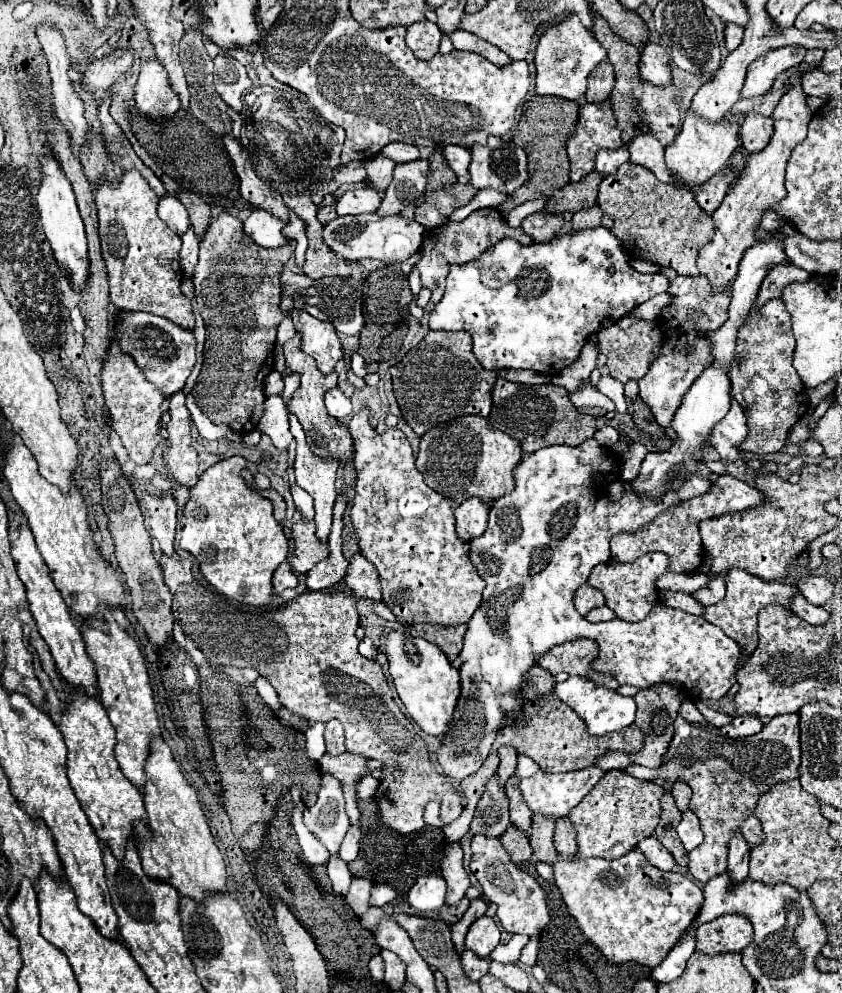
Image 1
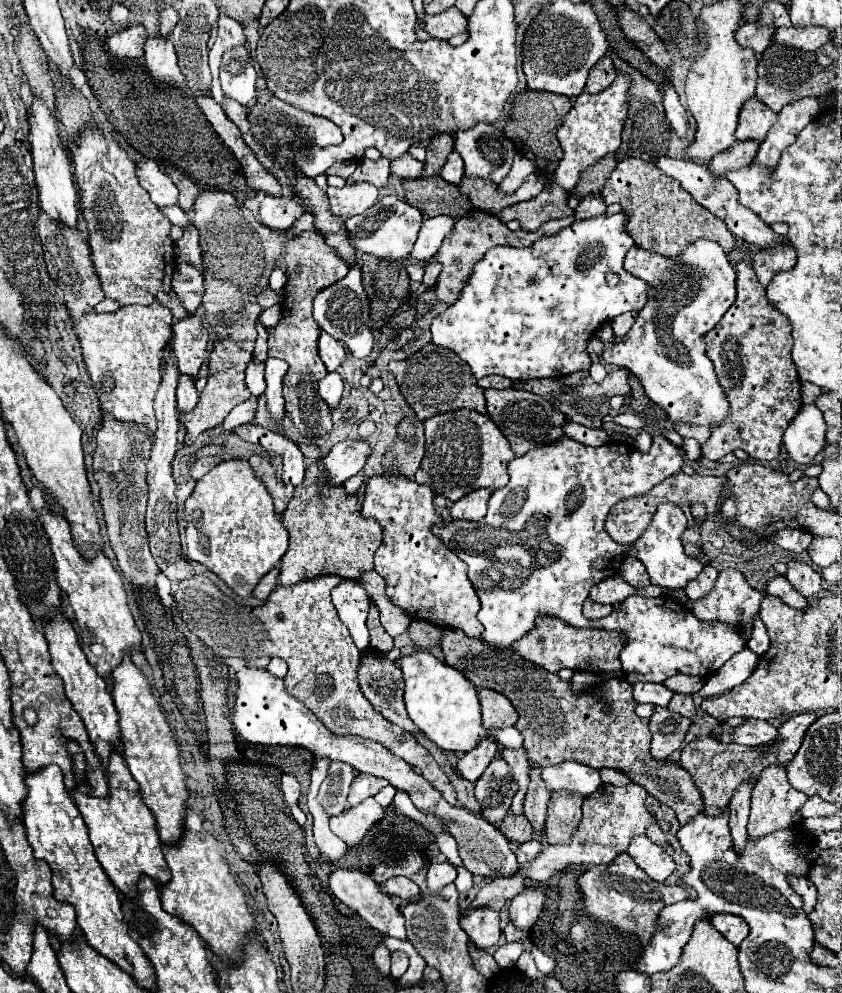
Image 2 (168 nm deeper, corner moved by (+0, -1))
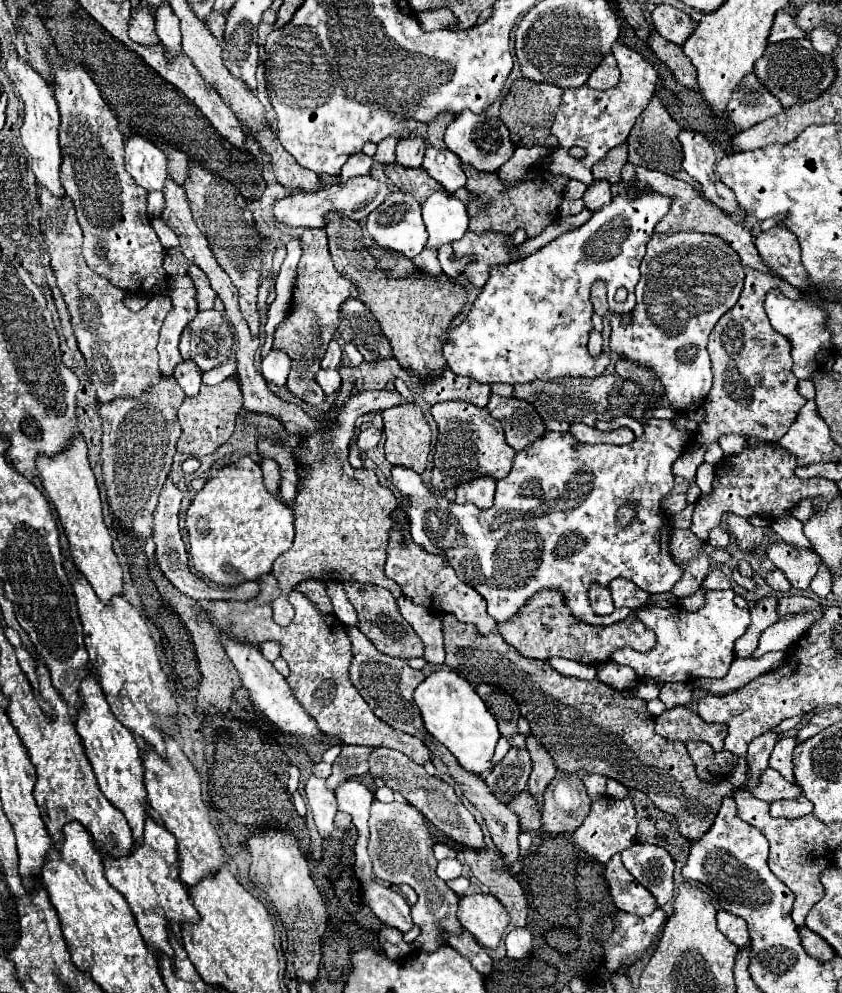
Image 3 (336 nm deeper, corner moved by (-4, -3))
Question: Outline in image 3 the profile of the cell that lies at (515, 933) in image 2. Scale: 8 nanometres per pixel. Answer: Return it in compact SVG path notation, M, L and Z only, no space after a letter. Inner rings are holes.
M527 927L511 929L505 937L505 945L507 945L507 957L511 957L511 959L527 957L533 947L533 935Z

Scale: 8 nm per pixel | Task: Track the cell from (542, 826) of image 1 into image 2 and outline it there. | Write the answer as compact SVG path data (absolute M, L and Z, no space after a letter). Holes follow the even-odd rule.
M531 765L529 789L527 789L527 795L525 795L523 813L529 819L529 823L533 825L533 829L535 829L537 835L543 835L549 797L551 797L551 793L545 789L545 781L541 781L541 767Z

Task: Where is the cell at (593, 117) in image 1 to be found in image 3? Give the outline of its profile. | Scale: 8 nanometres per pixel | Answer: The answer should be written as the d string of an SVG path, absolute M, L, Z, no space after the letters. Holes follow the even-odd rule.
M621 43L613 45L613 55L621 69L621 81L617 87L607 89L607 91L595 91L595 89L589 89L587 85L583 85L577 89L563 91L561 107L551 125L551 133L561 143L561 149L551 155L551 163L549 163L549 171L553 175L565 175L569 179L577 179L585 185L591 185L593 183L591 167L597 161L601 161L607 155L607 151L621 145L629 137L629 131L631 131L635 119L641 115L641 111L647 107L649 99L653 97L655 83L657 83L657 71L637 51L633 51ZM573 145L585 149L587 155L583 159L571 157L569 147L573 147Z

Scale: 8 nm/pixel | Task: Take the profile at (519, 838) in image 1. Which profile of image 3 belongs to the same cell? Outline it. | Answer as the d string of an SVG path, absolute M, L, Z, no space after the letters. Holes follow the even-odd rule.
M527 791L517 795L509 803L509 809L519 817L519 829L521 831L535 833L541 827L541 813L539 813L537 801L533 801L533 797L527 795Z

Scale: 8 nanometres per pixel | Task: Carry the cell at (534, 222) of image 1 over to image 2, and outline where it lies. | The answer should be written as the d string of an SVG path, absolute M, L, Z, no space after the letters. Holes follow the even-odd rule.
M553 183L551 187L543 189L537 197L509 205L507 209L501 209L497 215L509 217L507 221L517 219L521 223L521 229L535 231L541 223L545 223L549 219L573 215L573 209L567 205L567 197L569 197L569 193Z

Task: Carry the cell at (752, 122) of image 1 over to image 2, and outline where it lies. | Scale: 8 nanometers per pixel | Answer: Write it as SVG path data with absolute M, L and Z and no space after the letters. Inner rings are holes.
M751 97L751 101L745 101L745 107L739 113L735 137L739 141L745 141L745 139L763 141L769 127L775 121L777 121L777 113L773 113L765 103L757 101L757 97Z

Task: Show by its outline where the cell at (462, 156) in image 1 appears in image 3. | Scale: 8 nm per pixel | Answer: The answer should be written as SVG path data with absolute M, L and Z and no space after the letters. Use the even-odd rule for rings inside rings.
M427 147L423 169L437 179L445 191L455 193L465 185L465 173L461 167L461 159L453 151L441 151L435 147Z

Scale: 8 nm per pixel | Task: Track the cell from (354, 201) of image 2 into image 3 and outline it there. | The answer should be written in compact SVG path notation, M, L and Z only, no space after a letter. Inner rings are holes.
M371 175L365 177L353 177L347 183L333 183L327 185L323 189L319 189L317 193L293 193L285 199L279 199L273 205L273 215L279 223L283 223L285 227L323 227L323 215L327 211L339 211L341 215L353 219L353 221L363 221L373 209L377 209L377 205L381 201L385 201L385 197L389 195L389 189L385 183L373 179Z

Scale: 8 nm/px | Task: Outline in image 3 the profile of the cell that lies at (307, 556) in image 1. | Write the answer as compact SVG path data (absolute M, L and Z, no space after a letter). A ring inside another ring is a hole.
M173 179L165 183L165 201L167 207L163 211L163 219L177 231L181 241L183 255L203 269L215 289L217 297L225 305L225 315L235 329L237 339L237 375L241 381L245 403L243 407L257 415L277 417L285 431L291 431L299 437L299 461L301 461L301 479L295 499L289 503L295 515L295 541L289 551L285 551L273 563L273 577L279 581L283 593L289 593L297 583L307 579L317 579L325 583L343 583L343 581L359 581L373 583L389 589L397 599L401 597L401 589L393 583L385 573L385 549L389 537L389 511L397 505L397 499L391 489L379 483L377 475L369 469L353 469L347 461L347 445L355 433L355 421L365 413L385 411L393 405L399 405L397 391L361 391L351 397L343 405L333 407L325 421L315 421L301 407L283 403L275 397L263 379L263 375L255 369L255 353L261 347L261 341L249 333L249 325L243 319L237 305L237 289L231 283L229 275L217 265L205 235L197 229L189 201L185 199L183 187L175 187Z

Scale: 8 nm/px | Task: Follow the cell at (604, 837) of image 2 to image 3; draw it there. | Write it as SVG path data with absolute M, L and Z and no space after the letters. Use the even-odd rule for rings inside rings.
M607 795L599 797L591 803L591 811L583 825L573 833L573 843L593 857L599 863L609 863L615 853L621 853L625 847L631 847L637 837L637 819L635 819L635 805L631 797L625 799L611 799Z

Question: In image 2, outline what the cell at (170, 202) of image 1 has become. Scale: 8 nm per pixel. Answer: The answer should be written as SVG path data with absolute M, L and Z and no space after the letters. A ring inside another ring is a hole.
M143 157L141 161L137 161L135 173L137 173L139 185L151 195L151 201L157 207L167 207L177 203L179 189L175 187L173 179L167 173L163 173L153 159Z

